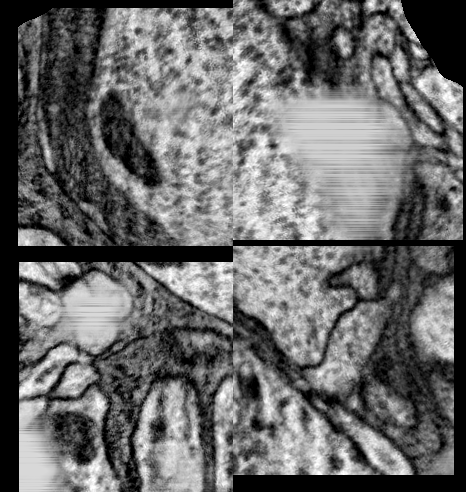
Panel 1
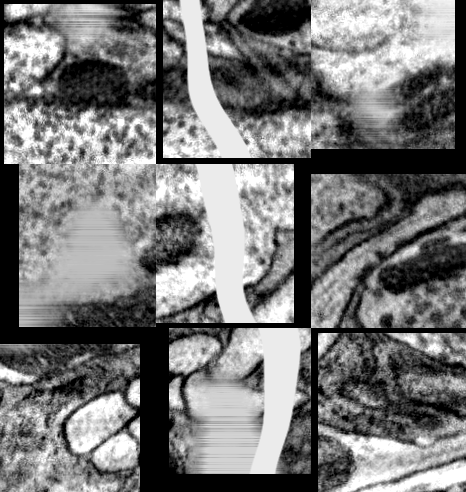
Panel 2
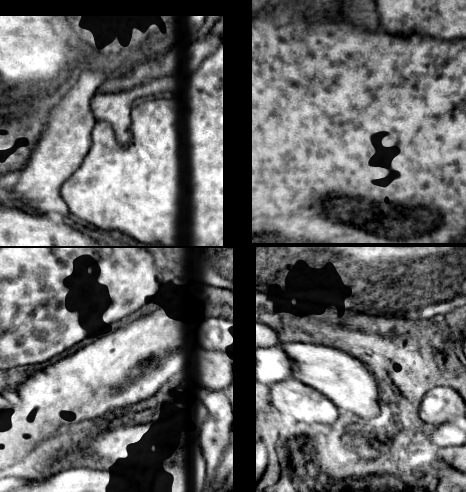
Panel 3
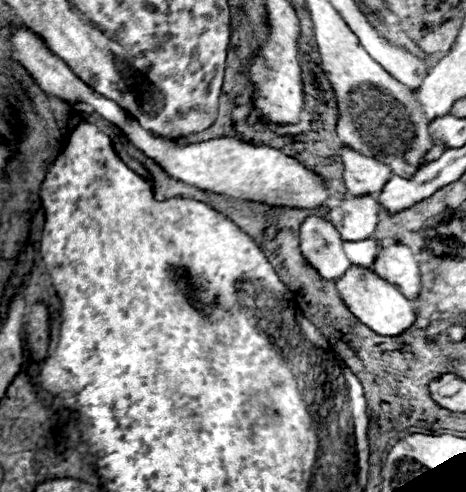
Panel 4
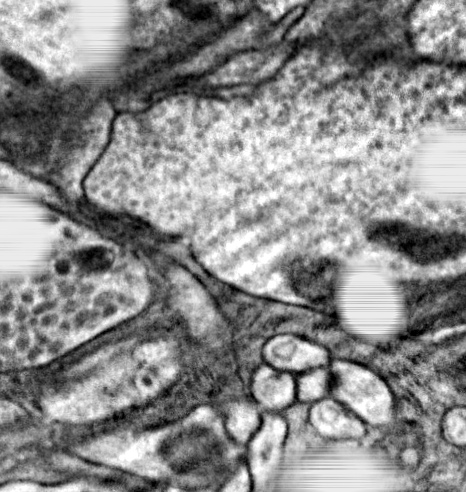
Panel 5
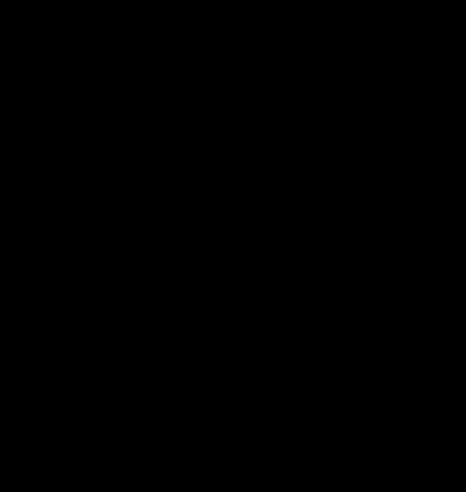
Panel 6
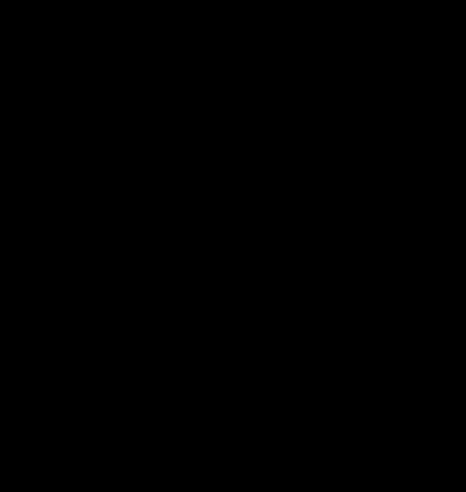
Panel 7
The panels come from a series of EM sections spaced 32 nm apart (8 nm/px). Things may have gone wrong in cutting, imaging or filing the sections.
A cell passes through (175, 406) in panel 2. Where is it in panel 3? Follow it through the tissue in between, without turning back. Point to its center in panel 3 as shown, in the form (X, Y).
(272, 365)

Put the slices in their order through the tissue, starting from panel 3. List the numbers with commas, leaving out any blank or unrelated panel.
3, 1, 5, 4, 2

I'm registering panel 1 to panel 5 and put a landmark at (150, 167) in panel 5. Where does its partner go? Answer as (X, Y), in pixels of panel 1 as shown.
(299, 291)

